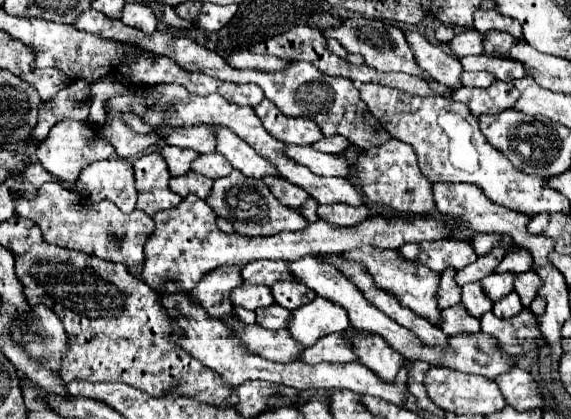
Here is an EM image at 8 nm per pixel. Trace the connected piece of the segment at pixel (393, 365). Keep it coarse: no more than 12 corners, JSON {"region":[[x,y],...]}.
{"region":[[359,333],[353,351],[385,383],[405,365],[379,335]]}

